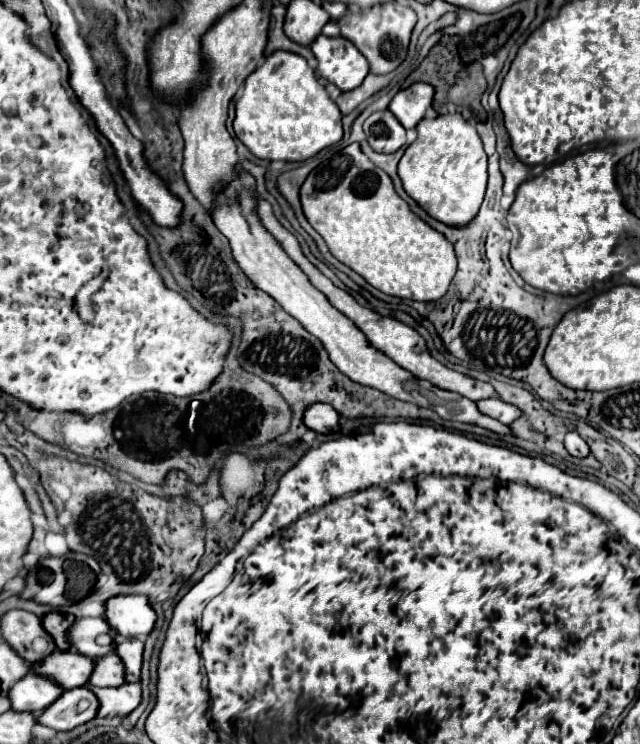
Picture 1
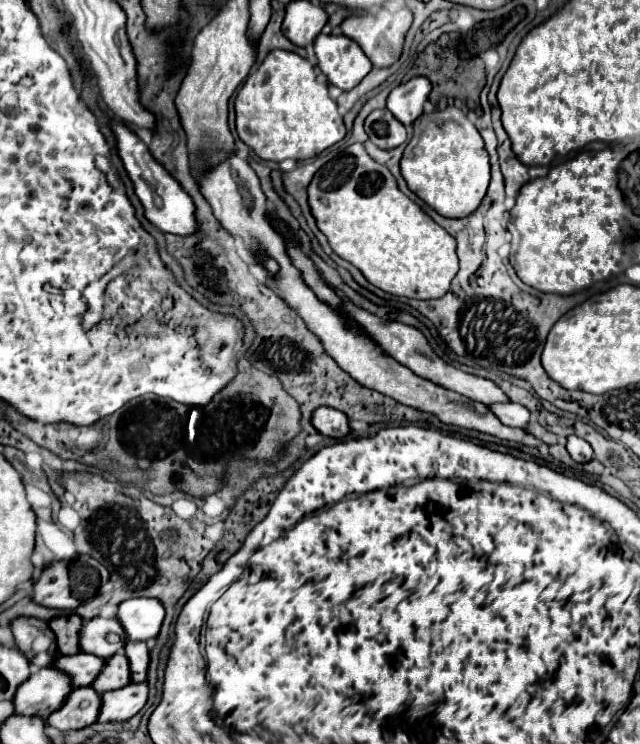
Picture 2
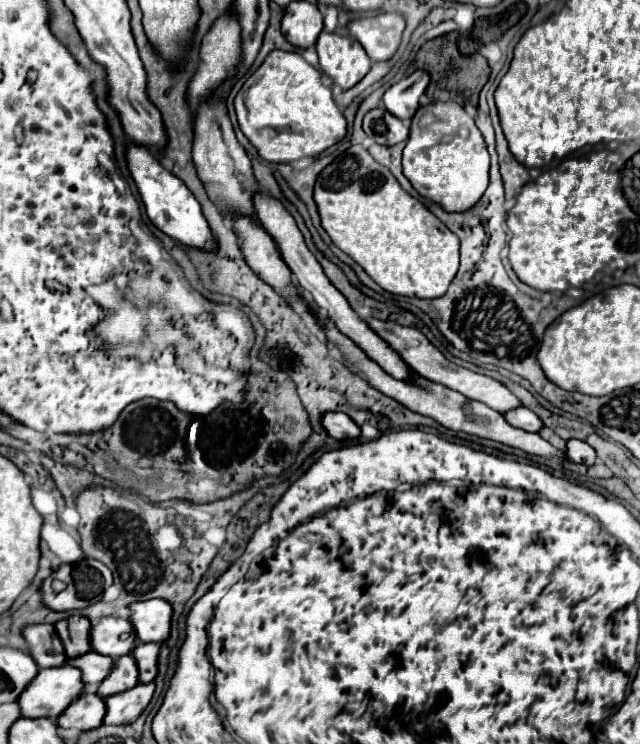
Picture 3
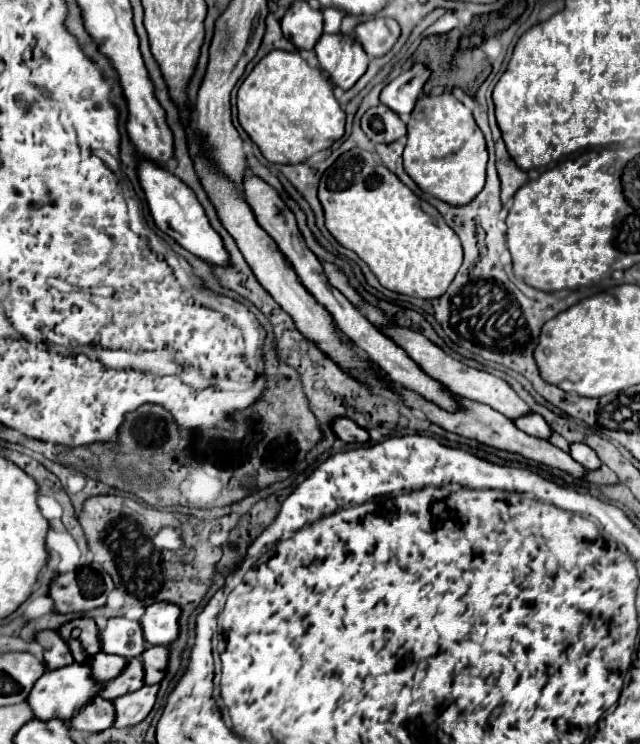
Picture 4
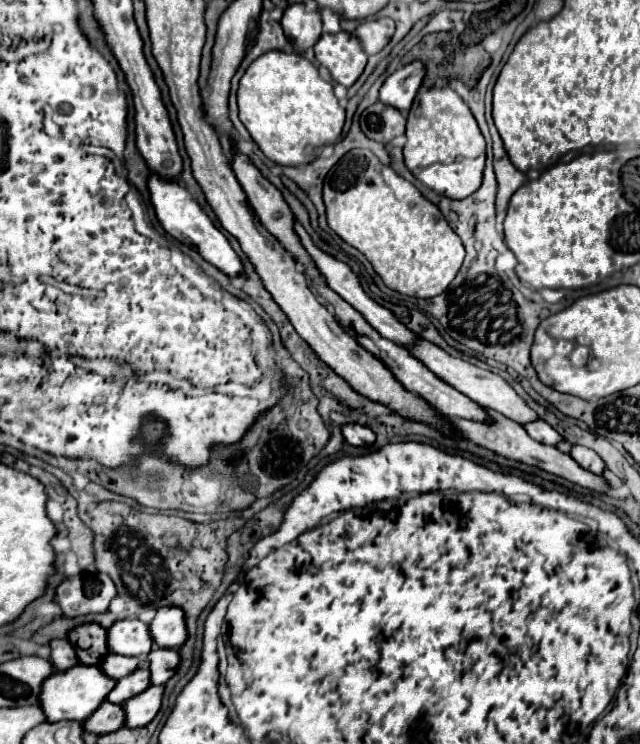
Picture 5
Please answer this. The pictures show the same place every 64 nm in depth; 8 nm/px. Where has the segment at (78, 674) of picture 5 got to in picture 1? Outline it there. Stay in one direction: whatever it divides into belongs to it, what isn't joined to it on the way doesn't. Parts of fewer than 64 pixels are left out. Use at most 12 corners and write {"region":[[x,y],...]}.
{"region":[[30,672],[12,686],[12,710],[38,718],[64,688]]}

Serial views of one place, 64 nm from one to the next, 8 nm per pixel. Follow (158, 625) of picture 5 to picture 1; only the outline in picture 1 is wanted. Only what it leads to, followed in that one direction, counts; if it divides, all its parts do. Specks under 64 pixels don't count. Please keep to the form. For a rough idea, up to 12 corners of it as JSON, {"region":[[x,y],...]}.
{"region":[[114,596],[106,618],[122,638],[154,630],[146,596]]}

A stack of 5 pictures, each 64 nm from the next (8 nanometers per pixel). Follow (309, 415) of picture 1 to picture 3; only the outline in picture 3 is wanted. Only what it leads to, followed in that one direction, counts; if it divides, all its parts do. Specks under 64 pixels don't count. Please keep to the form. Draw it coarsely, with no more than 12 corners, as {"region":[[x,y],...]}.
{"region":[[328,412],[324,428],[336,440],[362,434],[344,412]]}

